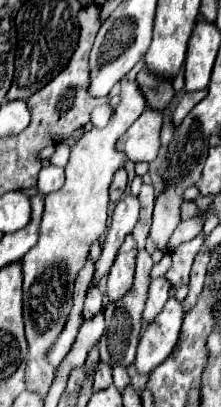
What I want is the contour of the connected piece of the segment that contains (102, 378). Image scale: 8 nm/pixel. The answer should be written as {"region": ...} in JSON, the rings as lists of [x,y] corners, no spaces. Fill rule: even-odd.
{"region":[[[100,362],[96,374],[94,374],[94,388],[96,390],[104,390],[112,384],[112,366],[108,366],[106,362]]]}

